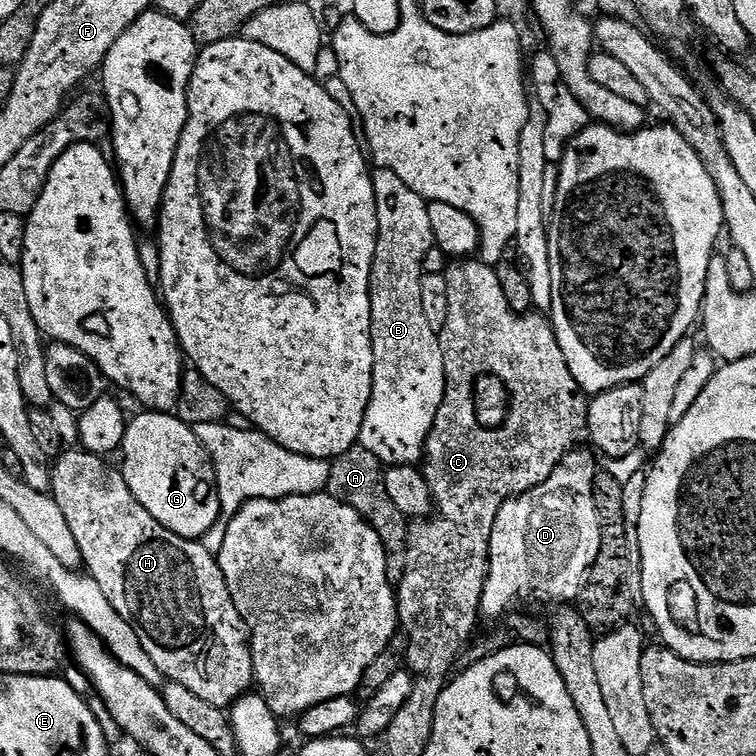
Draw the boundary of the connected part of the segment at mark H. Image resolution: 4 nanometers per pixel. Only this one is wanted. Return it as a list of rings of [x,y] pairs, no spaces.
[[[64,450],[55,457],[54,463],[51,465],[52,490],[50,494],[58,502],[62,515],[66,517],[66,522],[70,522],[74,542],[78,542],[78,550],[84,559],[83,567],[86,569],[87,575],[91,576],[94,582],[98,582],[102,594],[106,594],[112,609],[137,632],[142,649],[146,650],[146,654],[150,656],[150,661],[153,662],[157,673],[161,672],[169,681],[184,686],[203,701],[210,703],[211,706],[223,710],[231,709],[240,697],[249,695],[250,689],[253,687],[252,646],[248,638],[248,630],[244,626],[244,618],[238,614],[238,610],[234,606],[234,598],[230,598],[230,590],[226,586],[226,578],[220,569],[219,559],[214,555],[213,549],[211,552],[210,549],[203,548],[200,540],[187,540],[166,530],[166,526],[158,523],[150,514],[150,510],[146,510],[146,506],[142,506],[138,502],[138,498],[134,498],[130,486],[126,486],[123,471],[119,467],[108,468],[108,463],[109,461],[105,457],[95,456],[93,452]]]

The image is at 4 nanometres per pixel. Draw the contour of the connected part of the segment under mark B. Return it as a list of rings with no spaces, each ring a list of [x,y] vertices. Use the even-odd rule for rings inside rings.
[[[376,168],[372,172],[372,198],[374,201],[374,255],[372,257],[372,273],[370,274],[370,318],[372,319],[372,349],[374,350],[374,374],[372,375],[372,393],[368,409],[362,422],[360,431],[359,447],[370,450],[374,458],[378,458],[385,466],[393,465],[419,465],[424,458],[424,443],[428,440],[430,430],[434,426],[434,418],[442,406],[444,397],[444,359],[442,358],[442,346],[437,332],[430,330],[430,322],[426,322],[426,314],[422,311],[422,278],[426,271],[424,259],[428,256],[428,251],[433,251],[434,241],[430,230],[430,214],[428,213],[429,201],[423,200],[394,170]]]

